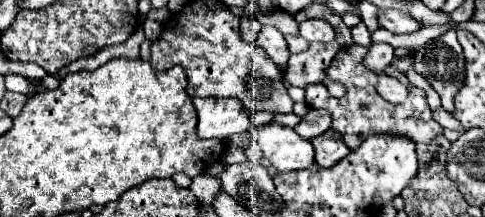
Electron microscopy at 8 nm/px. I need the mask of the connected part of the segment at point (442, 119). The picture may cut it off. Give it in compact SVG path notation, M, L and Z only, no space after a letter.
M437 109L437 111L433 111L433 119L435 119L439 125L443 125L443 129L465 131L457 119L453 119L449 113L445 113L445 109Z

